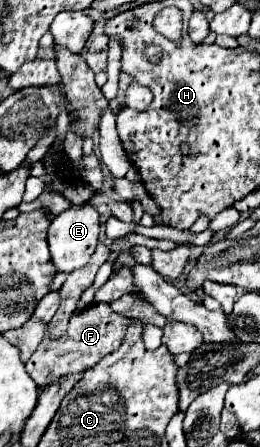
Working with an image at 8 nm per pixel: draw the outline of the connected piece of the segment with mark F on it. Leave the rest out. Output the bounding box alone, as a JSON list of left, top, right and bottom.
[25,303,129,387]

